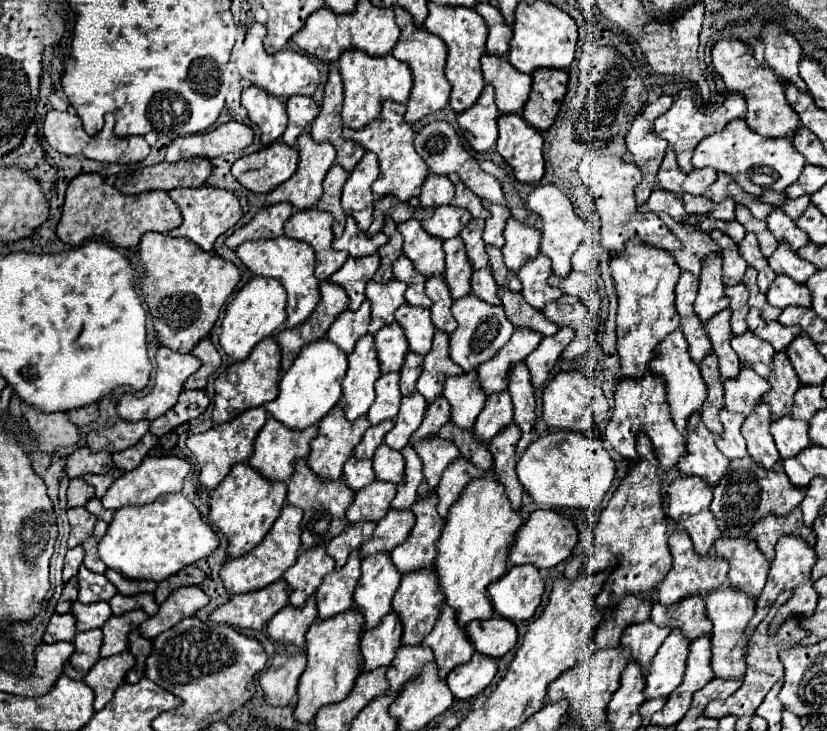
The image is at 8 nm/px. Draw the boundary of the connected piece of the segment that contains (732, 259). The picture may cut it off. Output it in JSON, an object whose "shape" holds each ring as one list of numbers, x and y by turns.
{"shape":[[711,232,711,238,721,246,721,258,723,258,723,282,725,286,737,286,743,280,743,274,747,270,747,262,739,256,737,244,723,232]]}

